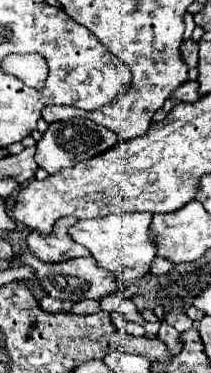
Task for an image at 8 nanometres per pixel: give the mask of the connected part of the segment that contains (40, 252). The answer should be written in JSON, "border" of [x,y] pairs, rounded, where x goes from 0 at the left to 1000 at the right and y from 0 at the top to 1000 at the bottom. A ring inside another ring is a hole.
{"border":[[[294,582],[256,598],[246,625],[227,625],[227,630],[190,630],[180,619],[142,619],[142,630],[133,630],[142,673],[190,700],[218,700],[218,705],[275,705],[275,700],[351,694],[351,689],[417,689],[427,673],[379,662],[322,630],[322,609],[351,598],[360,598],[351,582]]]}

